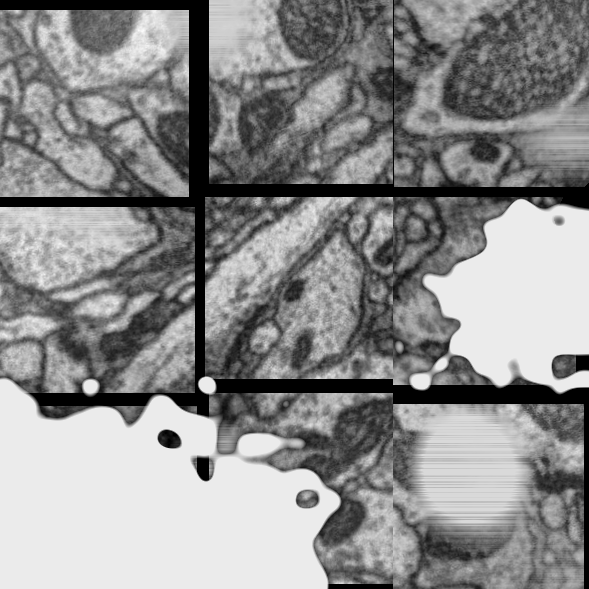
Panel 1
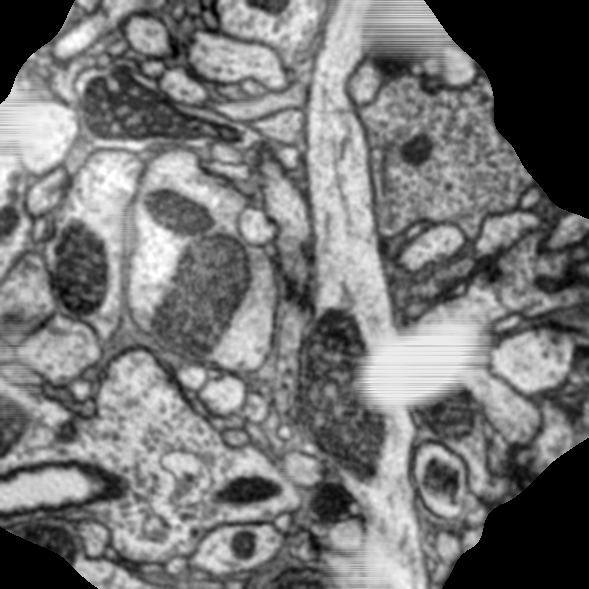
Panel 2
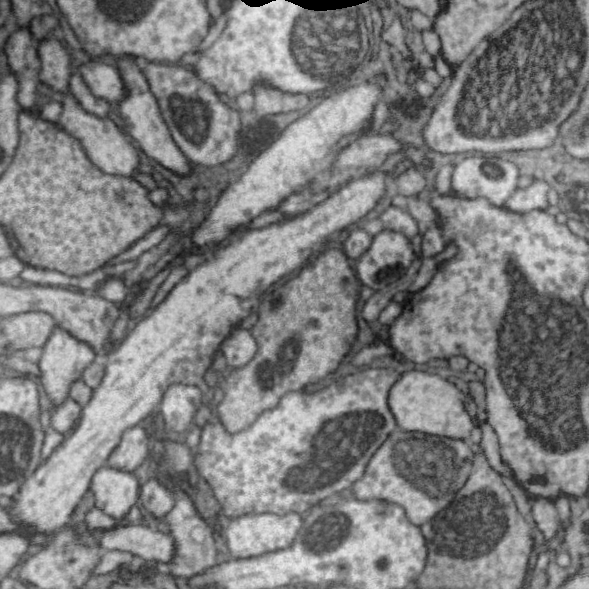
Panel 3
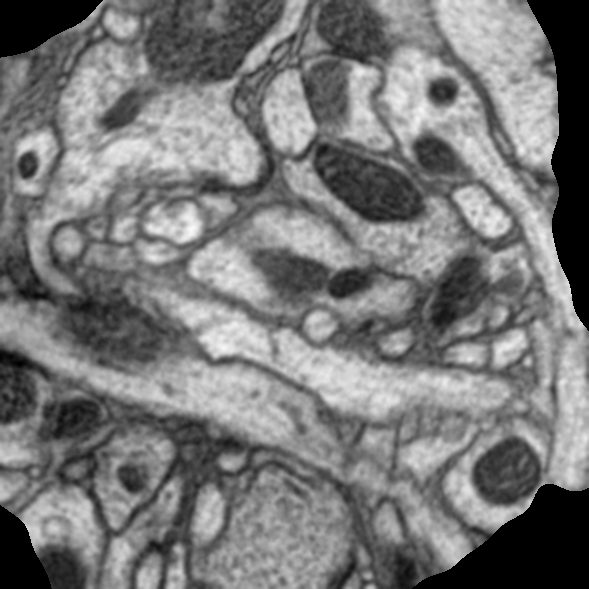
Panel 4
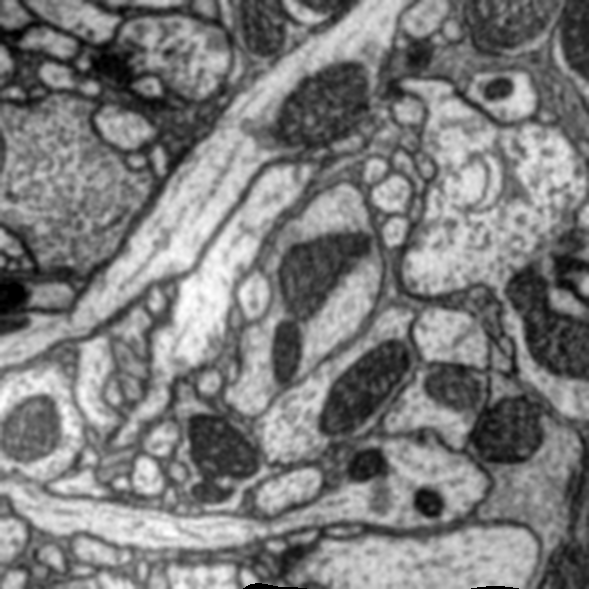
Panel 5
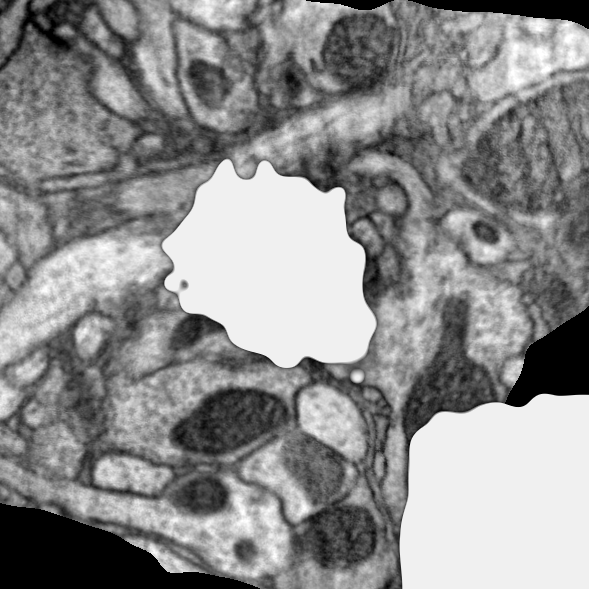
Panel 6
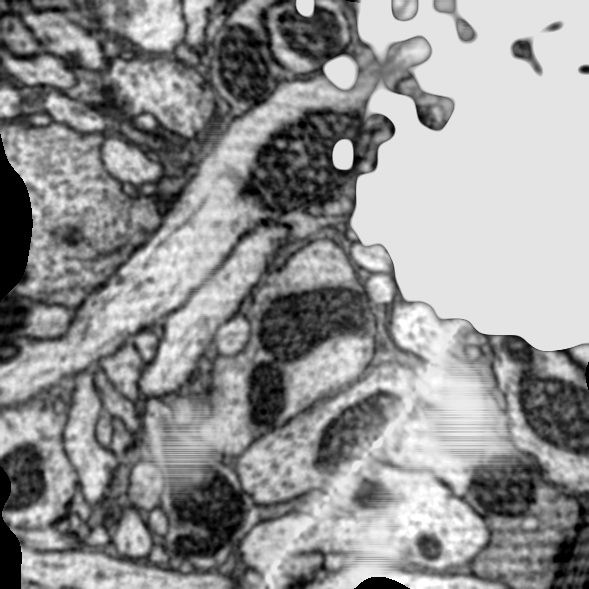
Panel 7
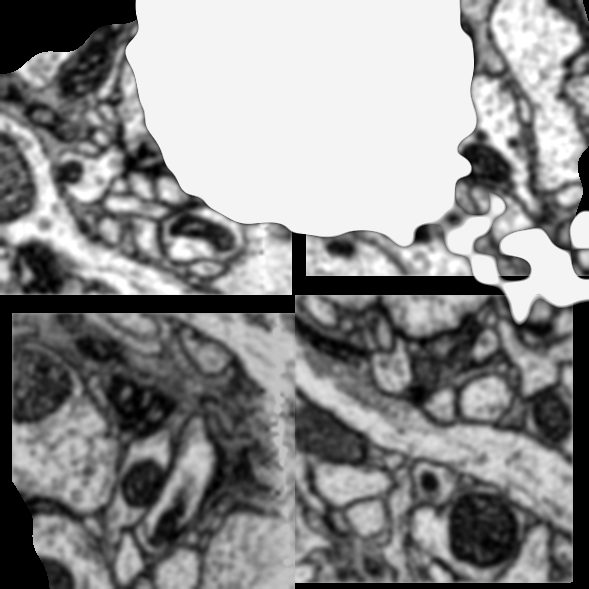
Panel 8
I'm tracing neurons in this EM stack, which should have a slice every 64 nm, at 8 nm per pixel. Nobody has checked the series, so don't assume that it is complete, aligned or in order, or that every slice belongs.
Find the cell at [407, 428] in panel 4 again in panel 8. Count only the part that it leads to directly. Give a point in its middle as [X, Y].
[392, 459]

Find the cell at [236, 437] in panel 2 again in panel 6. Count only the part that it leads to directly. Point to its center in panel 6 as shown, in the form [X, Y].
[387, 265]

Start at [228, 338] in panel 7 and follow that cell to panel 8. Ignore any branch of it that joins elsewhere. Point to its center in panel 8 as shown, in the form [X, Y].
[324, 312]

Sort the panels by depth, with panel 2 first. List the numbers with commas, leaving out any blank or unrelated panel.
2, 7, 5, 4, 6, 3, 1, 8

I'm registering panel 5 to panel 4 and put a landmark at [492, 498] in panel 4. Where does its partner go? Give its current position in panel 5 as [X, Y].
[15, 406]

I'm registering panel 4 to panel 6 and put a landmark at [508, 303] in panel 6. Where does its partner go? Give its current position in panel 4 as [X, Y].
[79, 89]

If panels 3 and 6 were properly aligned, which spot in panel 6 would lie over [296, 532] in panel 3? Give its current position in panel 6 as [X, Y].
[166, 484]

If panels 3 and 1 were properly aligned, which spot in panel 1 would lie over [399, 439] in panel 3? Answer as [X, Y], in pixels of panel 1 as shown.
[400, 441]

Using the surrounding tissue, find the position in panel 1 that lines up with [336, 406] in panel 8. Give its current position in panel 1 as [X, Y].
[163, 353]

